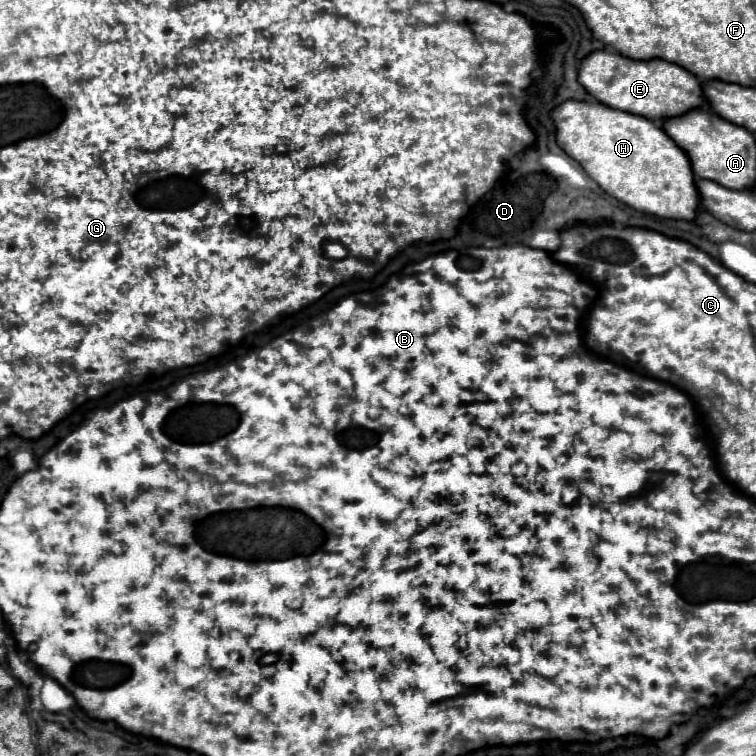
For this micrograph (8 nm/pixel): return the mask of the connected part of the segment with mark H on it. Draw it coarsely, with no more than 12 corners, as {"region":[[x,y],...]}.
{"region":[[568,99],[556,143],[618,201],[696,217],[686,153],[654,121]]}

